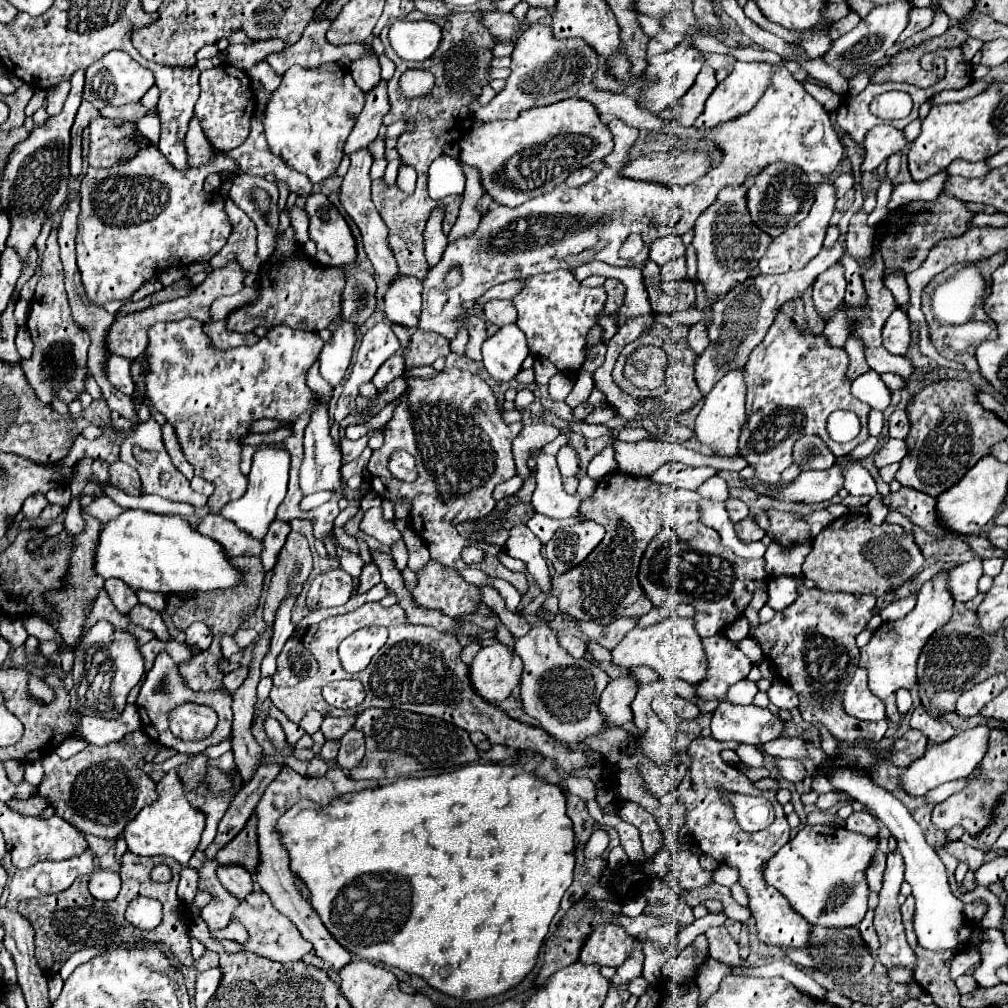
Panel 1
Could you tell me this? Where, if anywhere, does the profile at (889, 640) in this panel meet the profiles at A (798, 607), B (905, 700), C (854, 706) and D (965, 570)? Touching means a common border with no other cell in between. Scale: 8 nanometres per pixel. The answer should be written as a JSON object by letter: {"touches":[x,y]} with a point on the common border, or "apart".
{"A":{"touches":[858,658]},"B":{"touches":[895,699]},"C":{"touches":[872,691]},"D":{"touches":[949,587]}}

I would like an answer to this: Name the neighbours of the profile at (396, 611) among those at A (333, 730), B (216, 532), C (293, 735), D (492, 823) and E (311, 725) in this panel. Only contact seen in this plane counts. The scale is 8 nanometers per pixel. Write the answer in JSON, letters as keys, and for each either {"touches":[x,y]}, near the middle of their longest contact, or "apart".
{"A":{"touches":[334,716]},"B":"apart","C":{"touches":[284,714]},"D":{"touches":[532,750]},"E":{"touches":[312,710]}}

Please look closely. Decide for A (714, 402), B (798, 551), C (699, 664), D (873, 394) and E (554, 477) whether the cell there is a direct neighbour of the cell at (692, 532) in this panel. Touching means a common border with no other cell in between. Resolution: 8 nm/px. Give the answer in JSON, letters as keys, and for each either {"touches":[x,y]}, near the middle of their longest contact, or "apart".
{"A":"apart","B":{"touches":[765,569]},"C":{"touches":[696,628]},"D":"apart","E":"apart"}

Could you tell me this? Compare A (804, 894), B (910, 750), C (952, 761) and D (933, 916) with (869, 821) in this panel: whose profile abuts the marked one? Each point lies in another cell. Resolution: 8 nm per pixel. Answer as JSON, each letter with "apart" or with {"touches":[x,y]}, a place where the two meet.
{"A":{"touches":[859,833]},"B":"apart","C":"apart","D":{"touches":[872,813]}}

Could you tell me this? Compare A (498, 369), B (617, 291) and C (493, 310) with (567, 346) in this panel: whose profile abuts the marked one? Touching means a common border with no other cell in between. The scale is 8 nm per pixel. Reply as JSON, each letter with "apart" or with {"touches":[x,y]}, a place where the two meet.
{"A":{"touches":[524,335]},"B":{"touches":[604,303]},"C":{"touches":[516,309]}}

